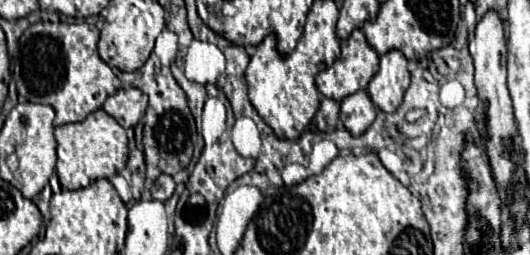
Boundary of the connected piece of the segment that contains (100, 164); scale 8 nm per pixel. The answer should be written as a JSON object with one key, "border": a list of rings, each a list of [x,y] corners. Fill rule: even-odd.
{"border":[[[105,110],[89,114],[83,122],[63,124],[54,130],[57,138],[57,163],[54,173],[64,189],[79,190],[99,178],[119,174],[127,164],[129,148],[126,130],[123,130]]]}

